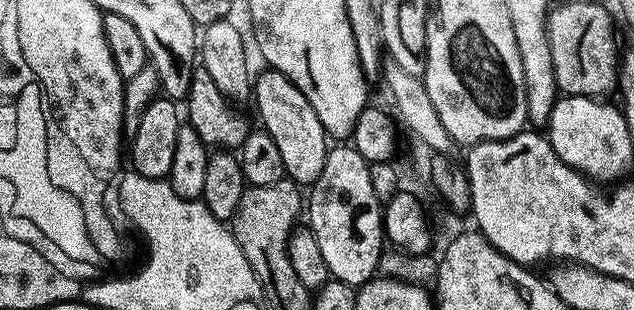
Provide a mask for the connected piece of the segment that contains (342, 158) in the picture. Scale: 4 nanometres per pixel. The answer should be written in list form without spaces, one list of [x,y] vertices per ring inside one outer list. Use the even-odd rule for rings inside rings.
[[[333,145],[326,156],[322,176],[312,183],[312,195],[306,198],[307,225],[322,247],[329,275],[335,281],[357,288],[372,281],[386,246],[382,203],[376,199],[374,187],[370,185],[369,165],[351,145]]]

